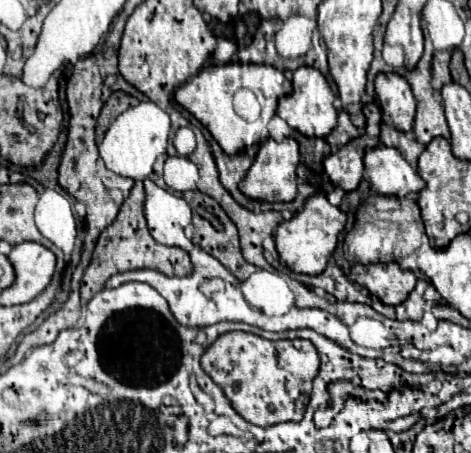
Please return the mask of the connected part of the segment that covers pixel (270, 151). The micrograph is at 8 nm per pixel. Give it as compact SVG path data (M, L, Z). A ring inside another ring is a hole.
M268 138L256 158L254 164L250 166L246 178L240 182L240 190L254 200L264 200L264 202L292 202L296 198L296 166L300 162L300 152L298 152L298 142L294 138L284 138L282 142L276 142Z

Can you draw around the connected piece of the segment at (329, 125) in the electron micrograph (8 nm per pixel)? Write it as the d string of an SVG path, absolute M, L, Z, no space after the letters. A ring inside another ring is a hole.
M300 66L294 70L294 76L292 76L292 92L278 100L276 114L280 118L284 118L292 128L296 128L298 132L302 132L310 138L312 136L326 138L328 132L332 132L332 128L336 126L336 118L338 118L338 112L332 102L334 102L334 92L332 92L326 76L312 66Z

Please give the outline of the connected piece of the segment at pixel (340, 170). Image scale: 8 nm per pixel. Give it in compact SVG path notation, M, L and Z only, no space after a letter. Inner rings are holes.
M356 138L338 148L336 154L324 158L324 170L334 182L334 186L340 186L344 192L352 192L358 188L364 174L364 150L366 148L362 140Z

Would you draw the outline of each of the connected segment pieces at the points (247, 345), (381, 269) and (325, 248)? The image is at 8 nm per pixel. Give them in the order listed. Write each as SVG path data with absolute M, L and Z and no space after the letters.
M226 332L202 356L204 372L224 390L236 412L258 426L274 426L280 422L298 422L306 412L306 400L312 392L312 380L320 368L320 358L310 340L264 340L246 332Z
M378 262L368 264L366 274L362 276L362 286L370 290L370 294L378 296L384 304L400 304L408 298L416 284L416 276L410 270L402 270L398 262Z
M316 194L310 196L308 202L304 204L304 208L300 212L296 212L292 216L292 220L282 222L276 228L276 248L280 258L288 264L290 270L300 272L300 274L320 274L324 272L328 258L332 256L336 244L338 244L338 234L344 230L344 222L346 222L346 214L332 206L324 194Z

